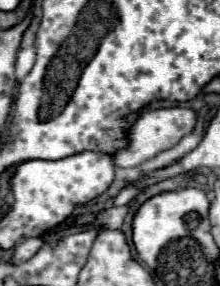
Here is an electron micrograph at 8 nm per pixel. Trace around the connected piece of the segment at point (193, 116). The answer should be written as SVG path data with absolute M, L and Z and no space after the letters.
M171 107L171 109L151 109L143 111L139 119L133 123L133 127L127 131L129 145L113 155L113 161L117 167L135 167L145 163L147 159L153 159L153 155L175 147L187 133L193 131L197 121L197 113L187 107Z

